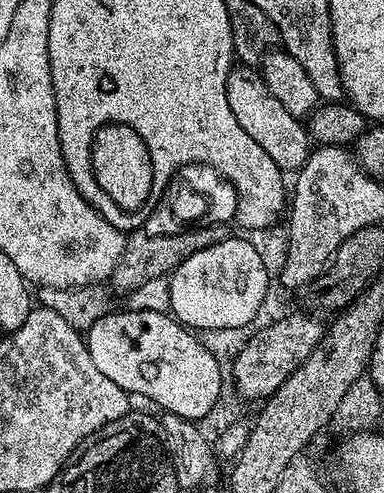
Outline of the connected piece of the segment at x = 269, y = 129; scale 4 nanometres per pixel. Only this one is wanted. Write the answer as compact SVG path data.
M252 66L233 67L226 82L226 102L230 102L230 110L234 110L234 118L238 118L238 126L270 154L274 166L278 166L285 174L295 174L306 162L310 151L310 137L307 127L266 86L263 75Z

